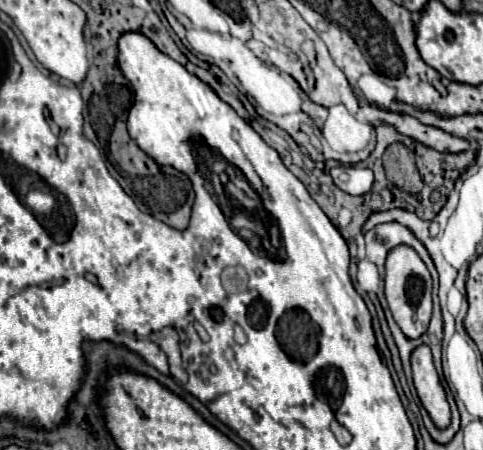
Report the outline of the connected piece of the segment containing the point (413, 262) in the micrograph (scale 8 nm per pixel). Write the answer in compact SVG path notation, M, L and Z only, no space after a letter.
M406 244L392 248L386 258L386 300L396 324L408 338L418 338L426 332L432 316L432 276L418 256L418 252Z

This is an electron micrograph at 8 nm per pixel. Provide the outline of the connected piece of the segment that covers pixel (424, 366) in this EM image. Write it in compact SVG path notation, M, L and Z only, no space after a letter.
M420 344L418 348L414 348L410 360L412 360L414 388L418 392L422 406L428 410L430 418L438 428L446 428L450 424L450 406L446 400L446 392L440 384L438 372L434 368L430 348L426 348L426 344Z

